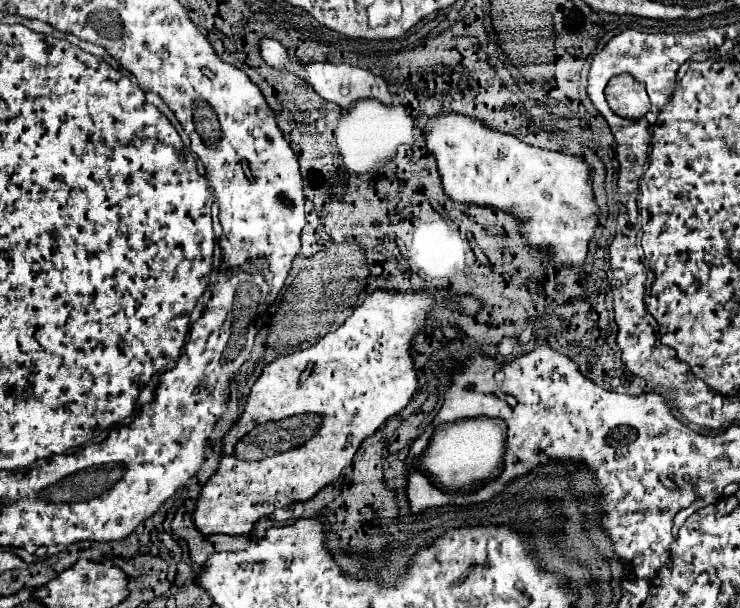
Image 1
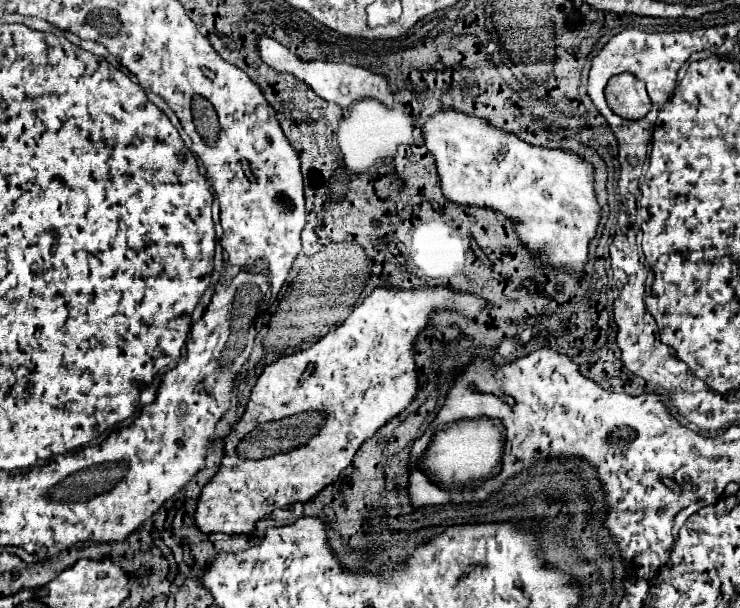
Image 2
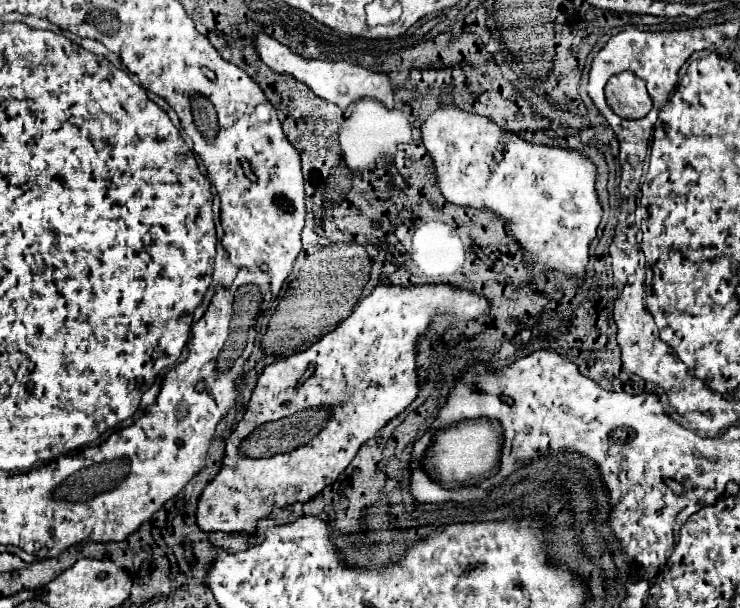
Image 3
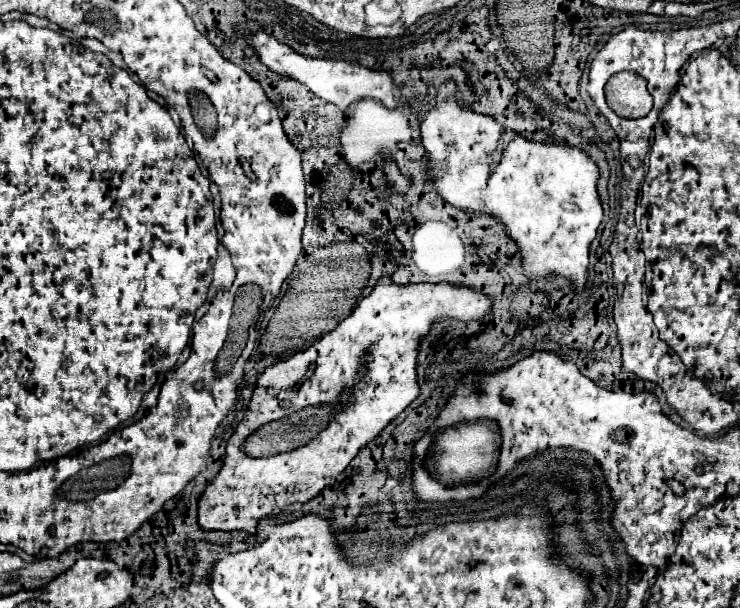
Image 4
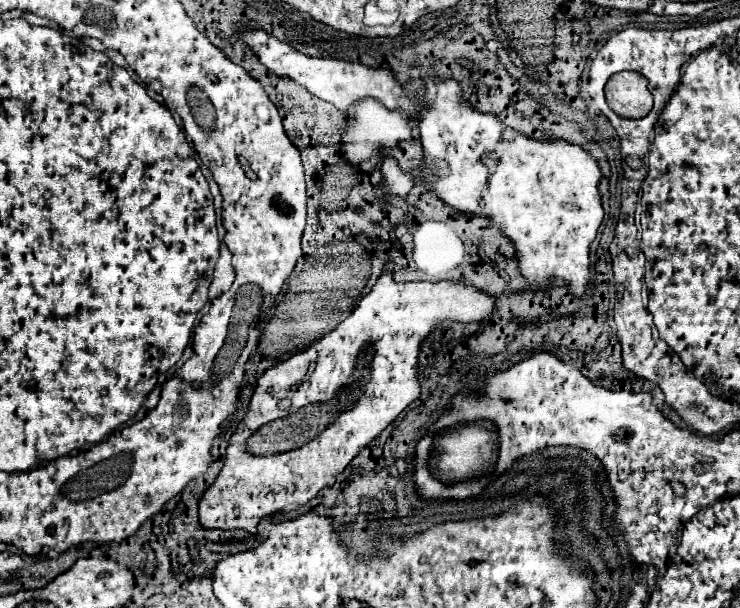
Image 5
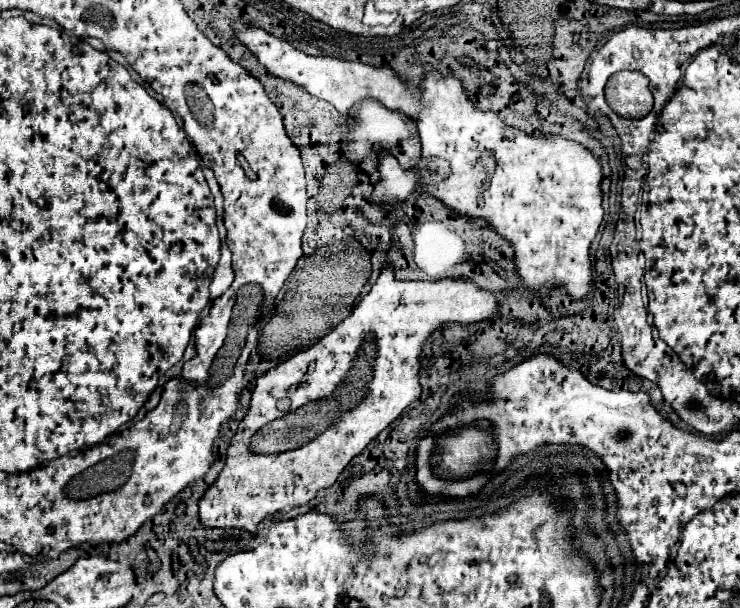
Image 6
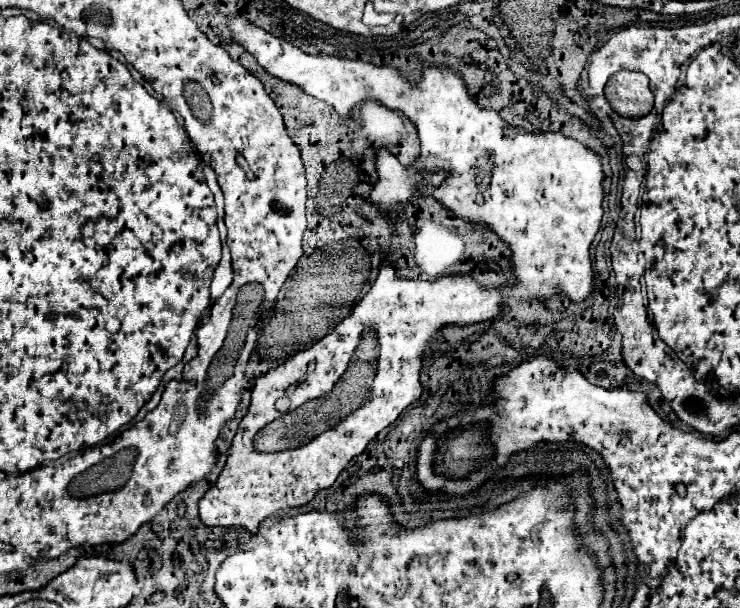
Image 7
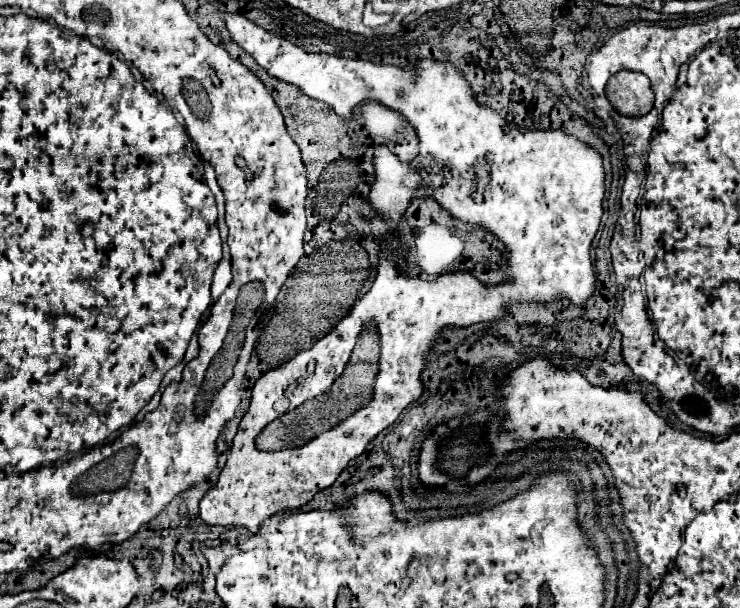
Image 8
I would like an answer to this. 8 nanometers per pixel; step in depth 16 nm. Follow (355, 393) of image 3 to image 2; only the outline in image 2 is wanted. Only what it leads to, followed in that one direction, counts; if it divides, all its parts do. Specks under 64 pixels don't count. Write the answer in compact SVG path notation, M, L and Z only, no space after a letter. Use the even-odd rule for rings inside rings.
M376 288L354 312L346 318L342 326L334 332L320 338L308 350L298 350L290 356L282 356L268 364L260 378L256 380L242 420L238 420L232 432L224 438L224 454L218 474L202 488L194 522L204 534L224 532L224 534L248 534L254 530L256 522L274 512L274 508L284 508L294 502L308 502L324 486L332 484L340 472L352 462L356 450L364 440L372 438L378 428L382 428L390 418L398 416L418 392L418 376L414 370L414 340L418 332L426 328L426 322L434 308L456 310L460 316L476 318L484 310L484 300L468 292L452 292L450 288L416 288L416 290L398 290L398 288ZM298 412L324 412L324 424L320 432L304 446L298 446L284 454L274 454L274 458L262 460L242 460L236 454L238 442L252 432L258 424L270 420L282 420Z

